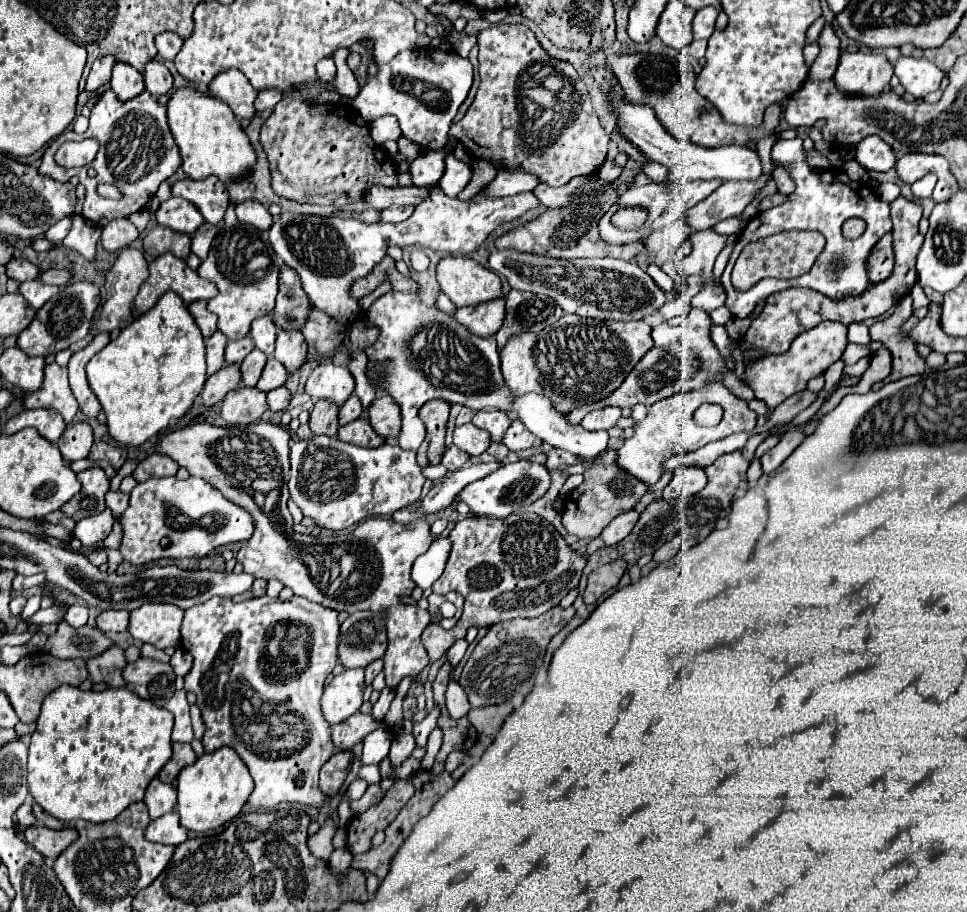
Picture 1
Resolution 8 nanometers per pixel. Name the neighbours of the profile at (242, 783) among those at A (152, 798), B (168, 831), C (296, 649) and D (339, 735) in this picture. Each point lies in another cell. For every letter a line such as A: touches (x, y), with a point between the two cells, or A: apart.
A: touches (176, 796)
B: touches (179, 821)
C: touches (241, 760)
D: apart

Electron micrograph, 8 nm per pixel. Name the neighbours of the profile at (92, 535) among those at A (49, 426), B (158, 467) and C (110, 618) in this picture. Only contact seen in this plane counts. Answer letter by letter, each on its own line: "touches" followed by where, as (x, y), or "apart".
A: apart
B: apart
C: apart

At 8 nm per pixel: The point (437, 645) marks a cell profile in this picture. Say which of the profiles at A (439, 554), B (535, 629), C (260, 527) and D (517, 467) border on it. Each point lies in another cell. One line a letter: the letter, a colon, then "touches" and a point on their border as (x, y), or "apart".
A: touches (445, 563)
B: touches (524, 617)
C: touches (423, 643)
D: touches (498, 518)

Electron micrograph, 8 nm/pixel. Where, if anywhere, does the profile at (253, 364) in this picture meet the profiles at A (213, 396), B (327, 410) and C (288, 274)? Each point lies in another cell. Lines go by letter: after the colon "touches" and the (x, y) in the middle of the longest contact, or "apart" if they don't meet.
A: touches (240, 373)
B: apart
C: apart

